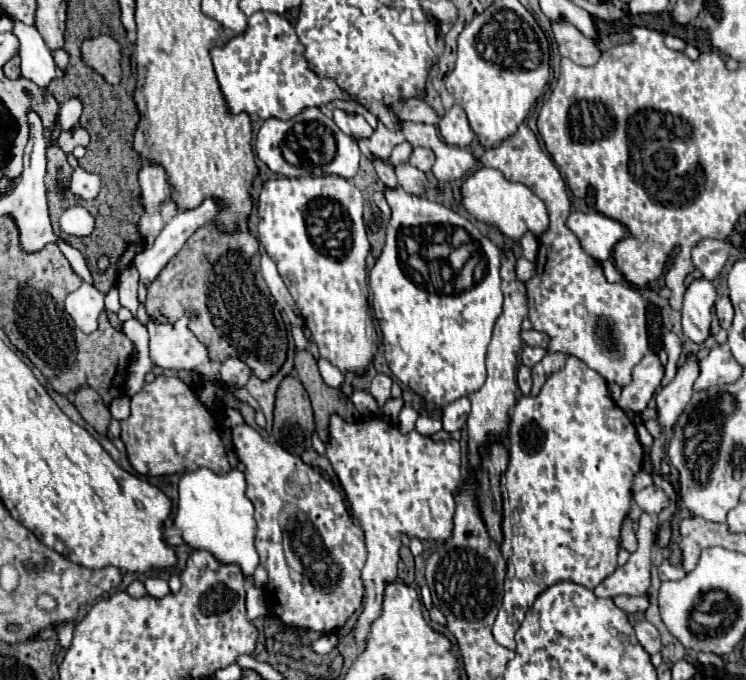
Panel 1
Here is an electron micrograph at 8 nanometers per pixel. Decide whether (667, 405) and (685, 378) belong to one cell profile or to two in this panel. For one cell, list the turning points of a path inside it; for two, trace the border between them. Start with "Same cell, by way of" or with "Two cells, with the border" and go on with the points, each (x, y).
Same cell, by way of (668, 406), (673, 391)

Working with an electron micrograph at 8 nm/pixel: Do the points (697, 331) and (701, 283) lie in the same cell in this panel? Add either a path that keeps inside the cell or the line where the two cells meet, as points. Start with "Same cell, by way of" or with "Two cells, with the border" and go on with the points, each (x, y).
Same cell, by way of (694, 331), (685, 317)

